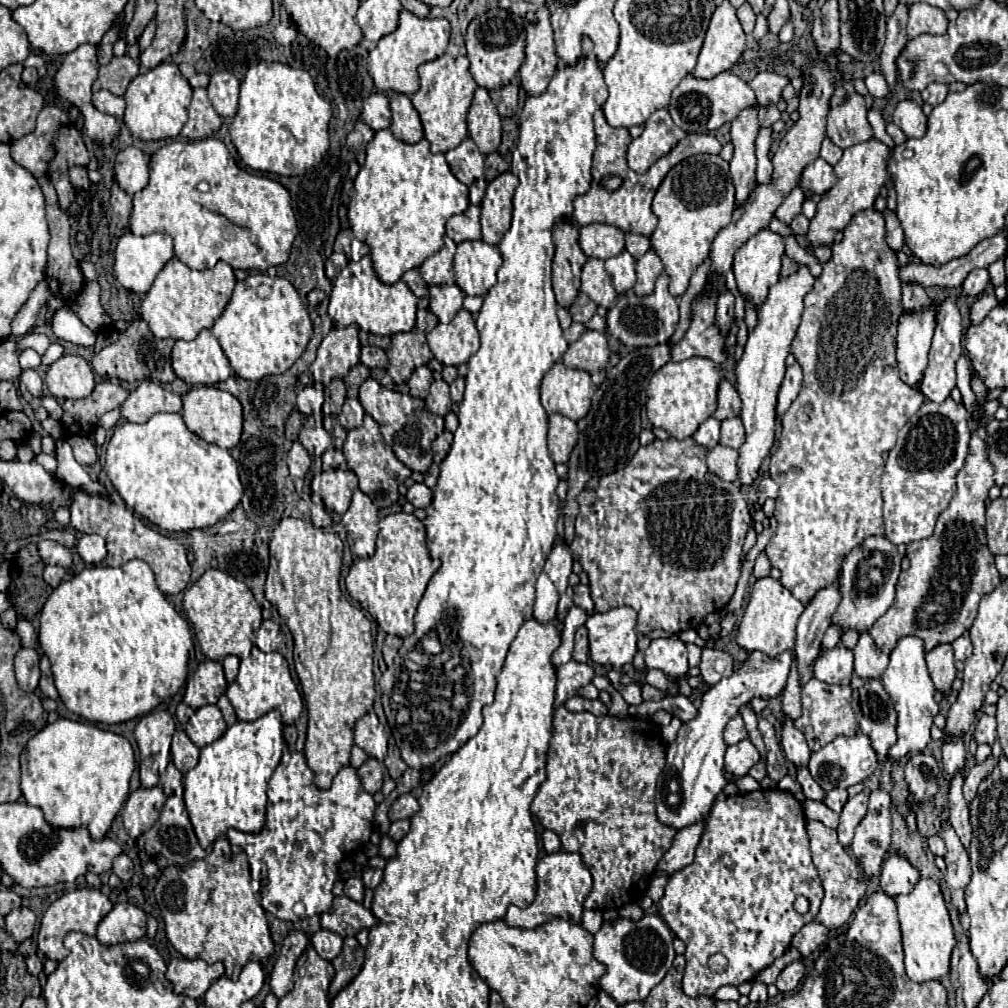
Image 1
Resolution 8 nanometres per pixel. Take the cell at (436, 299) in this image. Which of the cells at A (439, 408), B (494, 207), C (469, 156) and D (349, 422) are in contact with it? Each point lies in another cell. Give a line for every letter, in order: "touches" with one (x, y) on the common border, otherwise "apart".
A: apart
B: apart
C: apart
D: apart

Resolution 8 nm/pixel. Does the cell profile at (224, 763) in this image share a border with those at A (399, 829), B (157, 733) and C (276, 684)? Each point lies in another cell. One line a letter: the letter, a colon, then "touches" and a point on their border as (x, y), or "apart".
A: apart
B: apart
C: touches (265, 714)

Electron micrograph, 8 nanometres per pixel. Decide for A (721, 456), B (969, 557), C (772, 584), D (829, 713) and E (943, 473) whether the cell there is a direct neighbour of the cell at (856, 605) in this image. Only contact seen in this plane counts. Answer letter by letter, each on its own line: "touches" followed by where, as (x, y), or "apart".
A: apart
B: touches (890, 605)
C: apart
D: apart
E: touches (890, 540)

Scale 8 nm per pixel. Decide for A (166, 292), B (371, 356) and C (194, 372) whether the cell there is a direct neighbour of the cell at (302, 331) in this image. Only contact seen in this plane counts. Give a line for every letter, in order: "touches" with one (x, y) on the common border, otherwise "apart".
A: touches (225, 306)
B: apart
C: touches (222, 350)

